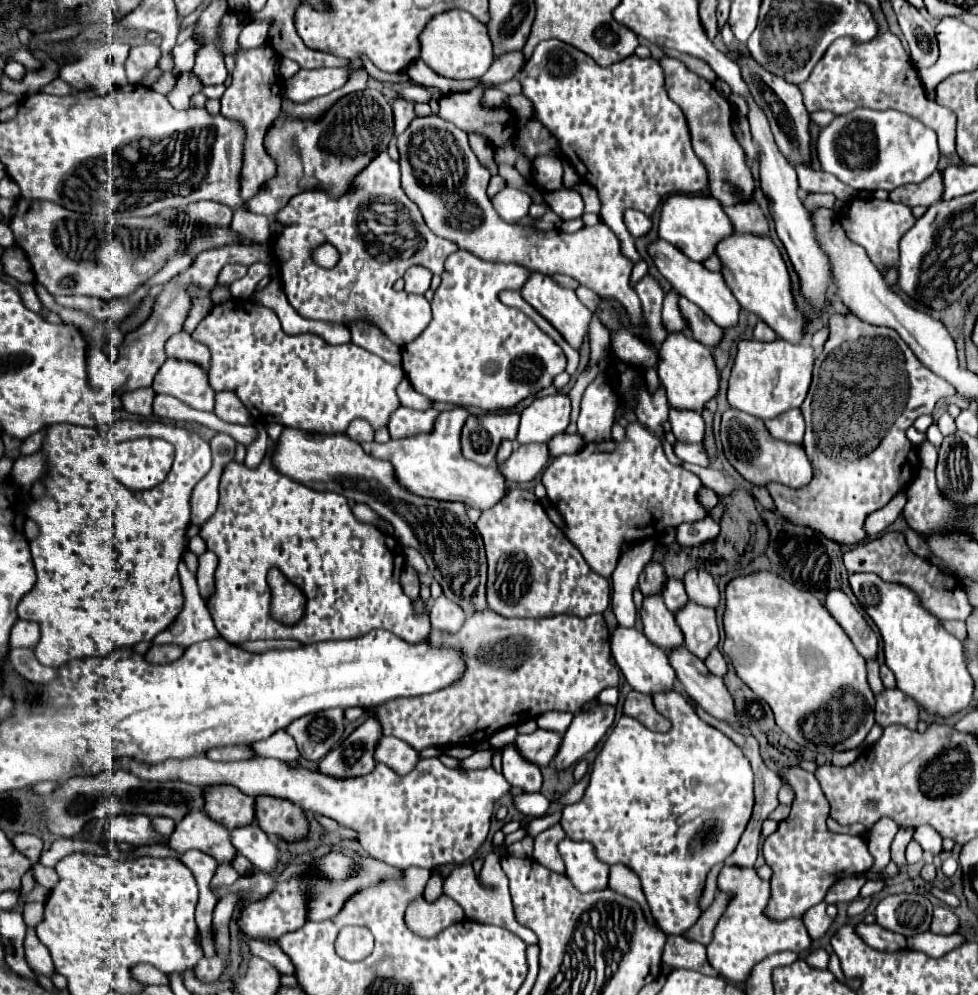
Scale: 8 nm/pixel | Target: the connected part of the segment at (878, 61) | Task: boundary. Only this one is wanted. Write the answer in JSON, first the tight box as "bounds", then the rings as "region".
{"bounds":[799,33,955,157],"region":[[[893,33],[873,39],[871,43],[856,44],[849,37],[836,39],[827,49],[827,55],[823,55],[821,63],[815,65],[815,71],[809,75],[809,79],[799,85],[799,89],[809,113],[827,109],[841,115],[857,107],[895,109],[907,113],[937,133],[943,155],[951,157],[955,153],[955,113],[925,97],[911,57]]]}

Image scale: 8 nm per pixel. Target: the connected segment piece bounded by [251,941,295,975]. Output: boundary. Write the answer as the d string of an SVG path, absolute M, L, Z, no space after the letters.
M251 941L251 951L253 951L255 957L261 957L261 959L269 961L279 973L283 973L283 975L295 975L295 965L281 951L279 945L267 945L267 943L261 943L261 941Z

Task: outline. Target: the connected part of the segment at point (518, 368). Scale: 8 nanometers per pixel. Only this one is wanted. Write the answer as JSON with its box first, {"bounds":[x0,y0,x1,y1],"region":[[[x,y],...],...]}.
{"bounds":[403,251,565,411],"region":[[[457,251],[447,257],[441,273],[441,285],[431,301],[433,321],[411,343],[403,347],[403,371],[413,389],[431,401],[445,401],[463,407],[479,407],[483,411],[507,409],[519,401],[549,387],[553,379],[565,371],[565,355],[561,347],[521,311],[499,301],[499,291],[521,289],[529,277],[529,269],[513,263],[487,263],[475,259],[469,251]]]}

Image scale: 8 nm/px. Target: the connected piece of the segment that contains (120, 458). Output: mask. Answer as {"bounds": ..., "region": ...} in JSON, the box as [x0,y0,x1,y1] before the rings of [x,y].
{"bounds":[103,437,175,489],"region":[[[139,437],[139,439],[129,439],[123,443],[113,443],[107,449],[107,453],[103,455],[103,461],[107,463],[107,467],[111,469],[115,479],[121,481],[125,487],[129,487],[129,489],[151,489],[167,477],[167,473],[173,465],[173,457],[175,457],[173,445],[167,443],[165,439]]]}

